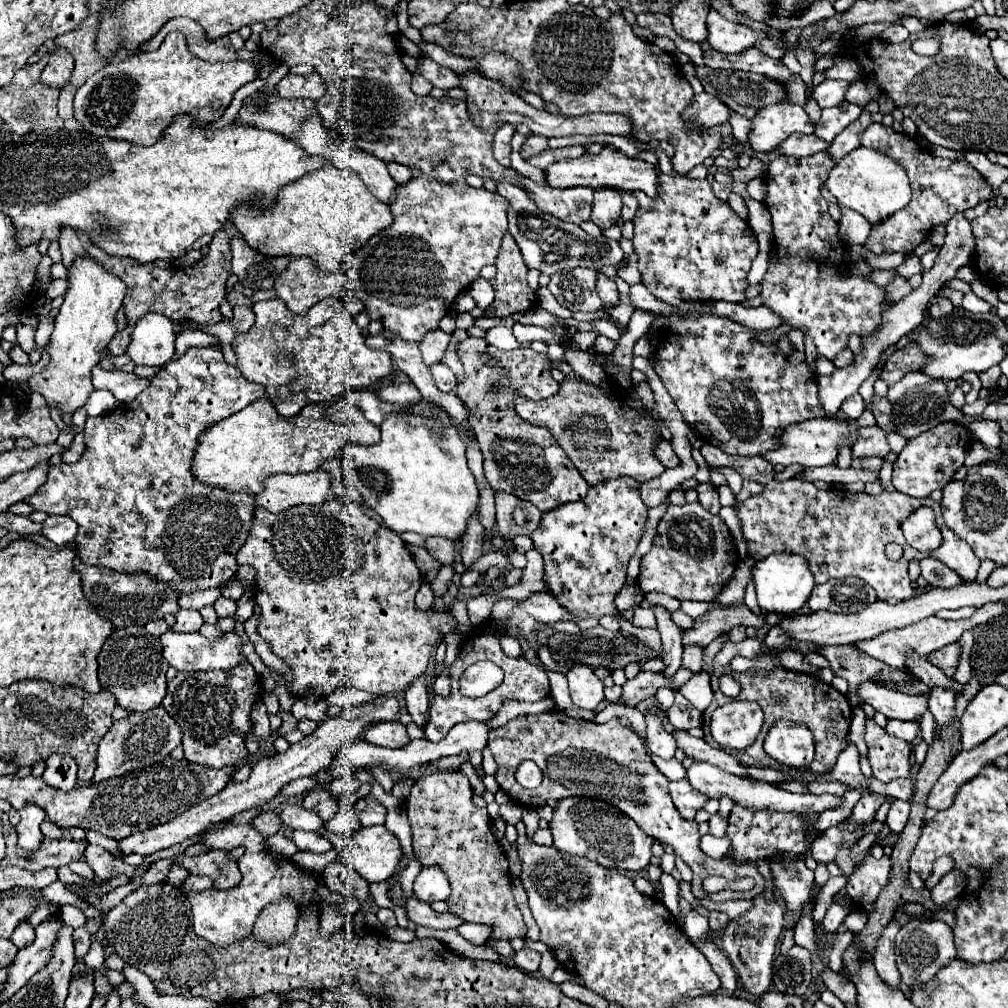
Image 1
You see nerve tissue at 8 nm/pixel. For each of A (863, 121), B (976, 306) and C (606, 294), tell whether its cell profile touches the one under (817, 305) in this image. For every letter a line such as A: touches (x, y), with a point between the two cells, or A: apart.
A: touches (831, 155)
B: apart
C: apart

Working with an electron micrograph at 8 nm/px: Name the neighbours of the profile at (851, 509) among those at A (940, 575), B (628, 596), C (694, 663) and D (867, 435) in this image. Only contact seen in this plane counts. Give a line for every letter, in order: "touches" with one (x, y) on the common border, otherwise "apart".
A: touches (945, 565)
B: apart
C: apart
D: apart

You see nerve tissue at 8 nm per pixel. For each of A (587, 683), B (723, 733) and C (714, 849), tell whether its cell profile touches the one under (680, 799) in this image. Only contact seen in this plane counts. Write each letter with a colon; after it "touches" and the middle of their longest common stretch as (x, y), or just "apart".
A: apart
B: apart
C: apart

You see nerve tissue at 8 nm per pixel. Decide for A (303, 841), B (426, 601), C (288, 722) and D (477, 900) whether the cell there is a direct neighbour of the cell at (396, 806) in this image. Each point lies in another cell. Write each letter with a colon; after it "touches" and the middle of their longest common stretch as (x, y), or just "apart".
A: apart
B: apart
C: apart
D: touches (410, 828)

